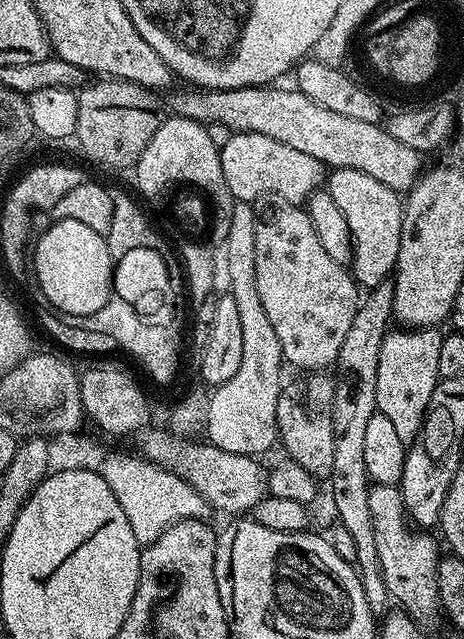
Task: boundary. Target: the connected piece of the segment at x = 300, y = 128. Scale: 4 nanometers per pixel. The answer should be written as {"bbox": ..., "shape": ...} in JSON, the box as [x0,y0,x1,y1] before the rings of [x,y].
{"bbox":[171,84,422,191],"shape":[[[266,84],[207,91],[184,87],[181,93],[171,94],[171,112],[177,117],[194,119],[206,125],[225,124],[238,133],[270,135],[270,139],[278,139],[278,143],[286,143],[286,147],[294,147],[294,151],[314,155],[314,159],[323,161],[325,166],[357,169],[370,175],[370,179],[378,179],[380,185],[397,191],[407,191],[420,180],[422,154],[414,147],[406,147],[406,143],[398,143],[383,124],[362,123],[358,119],[349,119],[347,115],[338,115],[338,111],[326,111],[326,107],[314,103],[314,99],[302,95],[295,87],[272,88],[276,87]]]}

